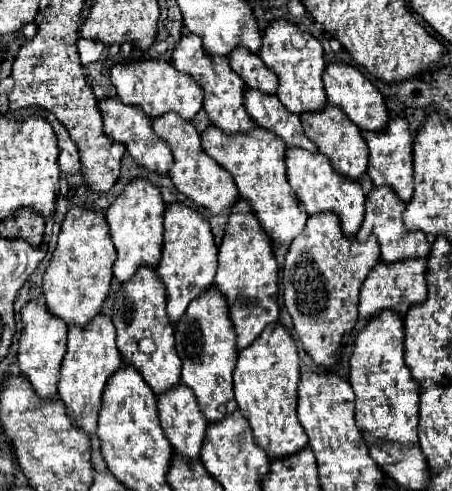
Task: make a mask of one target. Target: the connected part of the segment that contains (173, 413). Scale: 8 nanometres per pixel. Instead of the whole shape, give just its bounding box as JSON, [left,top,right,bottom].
[158,384,208,460]

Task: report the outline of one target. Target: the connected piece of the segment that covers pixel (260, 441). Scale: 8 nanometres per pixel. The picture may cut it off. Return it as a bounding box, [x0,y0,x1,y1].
[234,324,308,460]

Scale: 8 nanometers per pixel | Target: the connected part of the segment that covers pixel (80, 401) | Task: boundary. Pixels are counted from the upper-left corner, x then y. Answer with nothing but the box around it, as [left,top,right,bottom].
[58,314,122,436]

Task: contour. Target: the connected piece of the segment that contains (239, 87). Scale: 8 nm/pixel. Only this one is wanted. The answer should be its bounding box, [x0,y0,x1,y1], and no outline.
[172,34,254,134]

